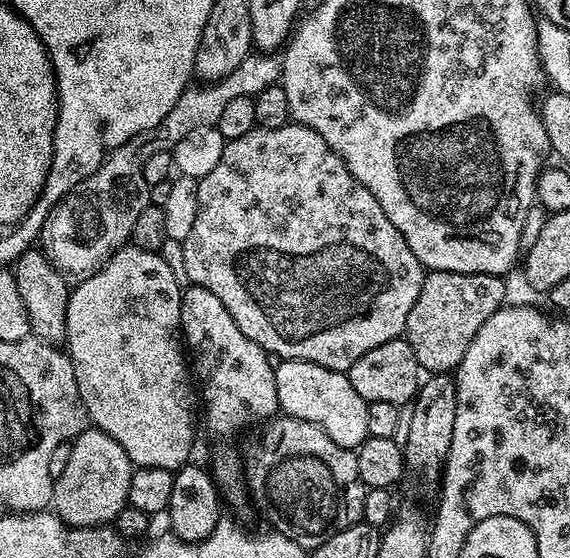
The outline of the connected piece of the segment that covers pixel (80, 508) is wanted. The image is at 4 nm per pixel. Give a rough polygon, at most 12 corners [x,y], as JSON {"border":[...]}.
{"border":[[85,428],[52,484],[67,526],[108,526],[128,506],[131,460]]}

